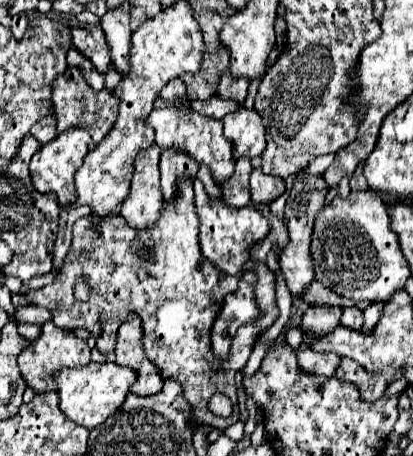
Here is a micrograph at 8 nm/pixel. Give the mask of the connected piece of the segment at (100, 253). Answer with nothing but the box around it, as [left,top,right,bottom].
[25,179,279,429]

